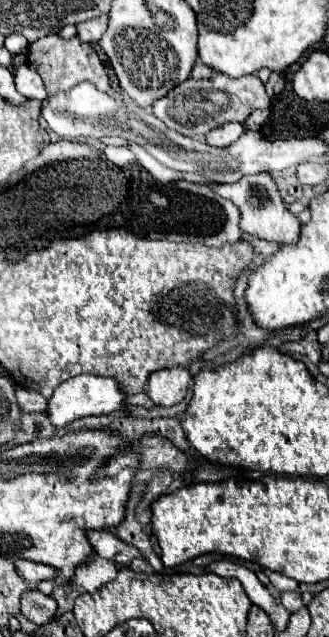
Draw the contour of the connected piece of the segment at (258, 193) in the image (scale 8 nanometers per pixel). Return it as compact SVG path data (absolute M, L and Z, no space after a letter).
M255 174L255 176L245 176L235 184L219 184L213 186L213 190L217 194L221 194L223 198L229 198L233 204L239 206L241 210L241 228L243 232L249 232L253 236L265 238L265 240L273 240L277 244L287 244L287 242L295 242L299 238L299 228L301 222L297 220L295 214L289 212L287 204L281 200L275 182L271 180L269 174Z

